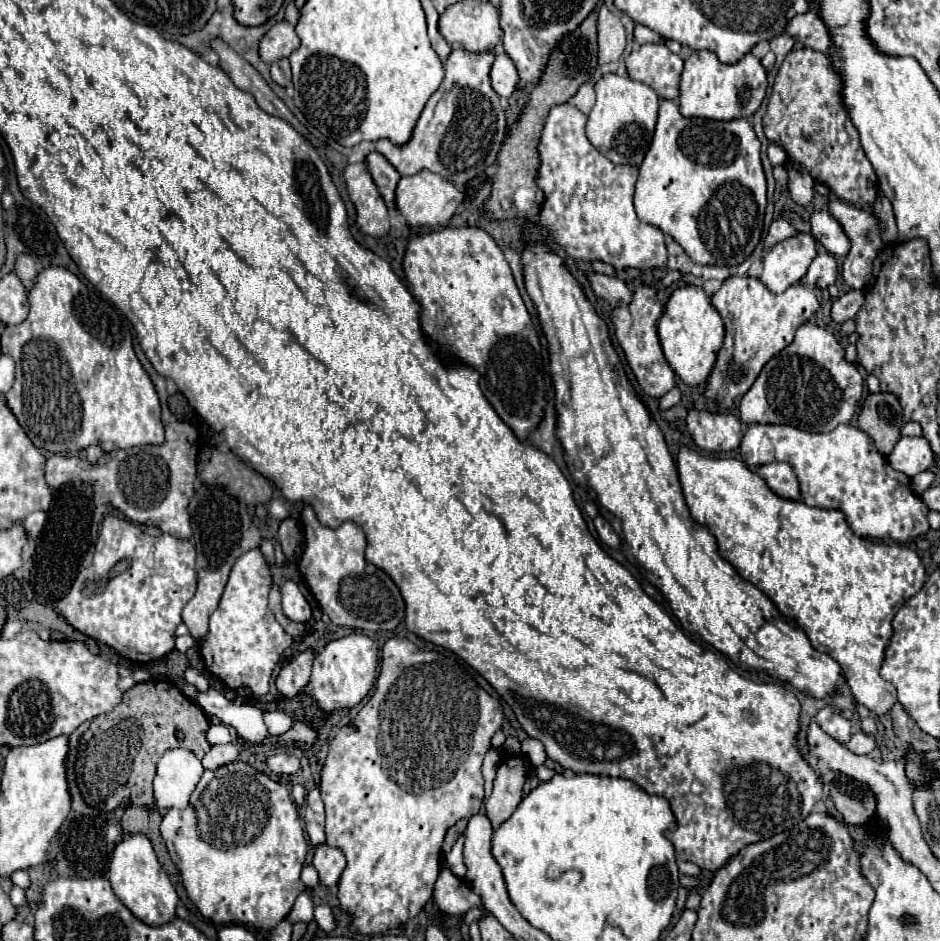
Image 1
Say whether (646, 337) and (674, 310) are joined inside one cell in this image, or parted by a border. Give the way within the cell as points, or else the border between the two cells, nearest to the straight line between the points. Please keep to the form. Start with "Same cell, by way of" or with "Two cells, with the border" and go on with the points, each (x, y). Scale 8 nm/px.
Two cells, with the border (664, 305), (664, 311), (657, 321), (656, 328), (664, 356), (672, 370), (676, 373), (678, 380)

